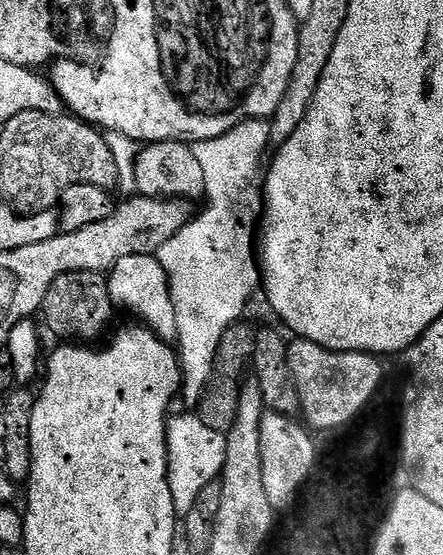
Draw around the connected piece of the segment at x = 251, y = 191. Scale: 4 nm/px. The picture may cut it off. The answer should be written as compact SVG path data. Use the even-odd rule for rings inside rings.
M255 118L235 126L230 132L195 143L198 164L206 172L206 195L212 198L208 211L201 218L193 217L188 225L179 230L166 244L162 244L159 260L168 277L170 296L174 300L174 312L178 320L178 353L182 375L182 402L192 408L199 407L212 373L216 367L216 353L222 336L230 327L237 325L255 290L262 286L262 266L258 261L258 227L264 213L264 186L262 171L266 166L264 153L273 145L272 128L265 119Z

